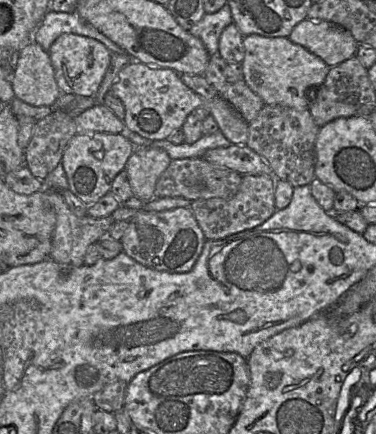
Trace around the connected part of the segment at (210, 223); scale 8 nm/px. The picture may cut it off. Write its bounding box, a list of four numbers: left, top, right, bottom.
[191,175,276,240]

